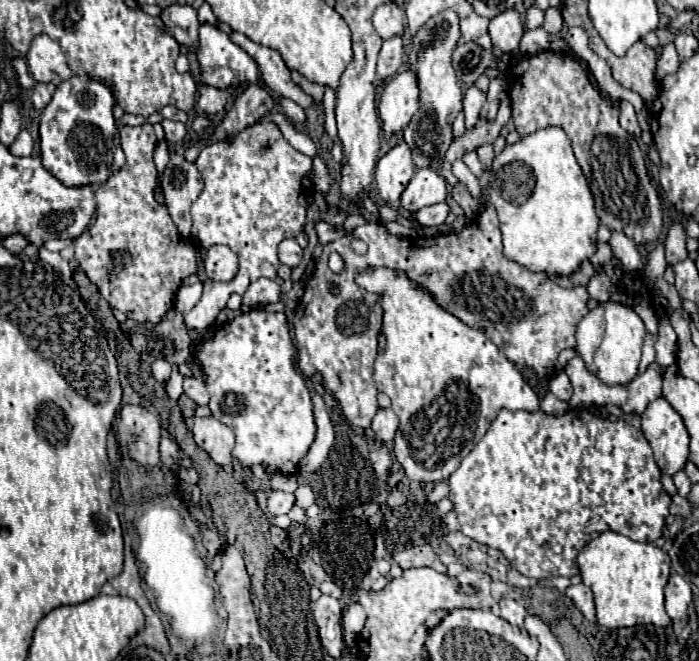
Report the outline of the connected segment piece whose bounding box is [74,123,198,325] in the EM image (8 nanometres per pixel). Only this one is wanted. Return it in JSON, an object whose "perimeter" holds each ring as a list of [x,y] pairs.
{"perimeter":[[[150,123],[138,125],[138,127],[122,127],[120,129],[120,145],[126,153],[126,163],[116,171],[104,185],[100,185],[94,191],[96,199],[96,211],[88,225],[88,231],[84,231],[76,241],[76,261],[80,263],[86,277],[98,287],[100,295],[110,303],[110,307],[120,309],[126,313],[128,319],[140,321],[140,323],[160,323],[166,311],[174,305],[176,291],[180,283],[198,271],[196,251],[186,245],[182,235],[178,235],[178,229],[174,227],[174,221],[166,209],[166,205],[158,203],[154,199],[154,191],[158,187],[158,171],[152,159],[154,147],[156,147],[156,135]]]}

